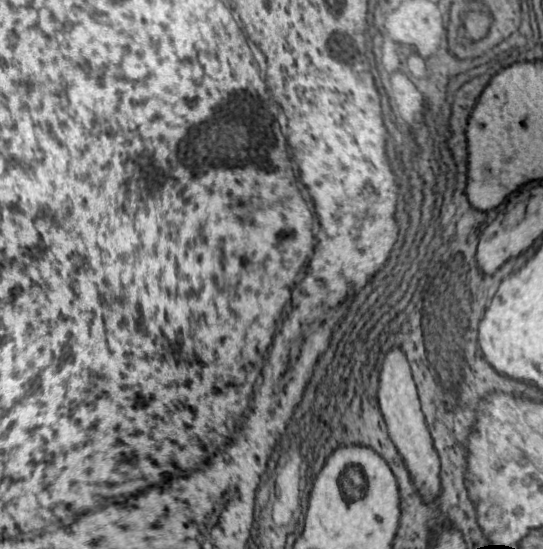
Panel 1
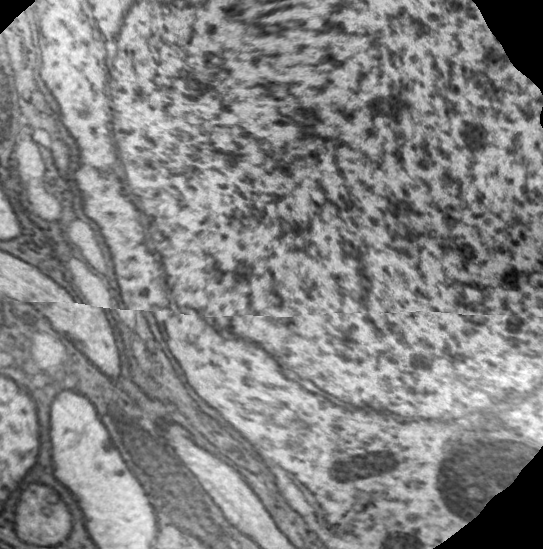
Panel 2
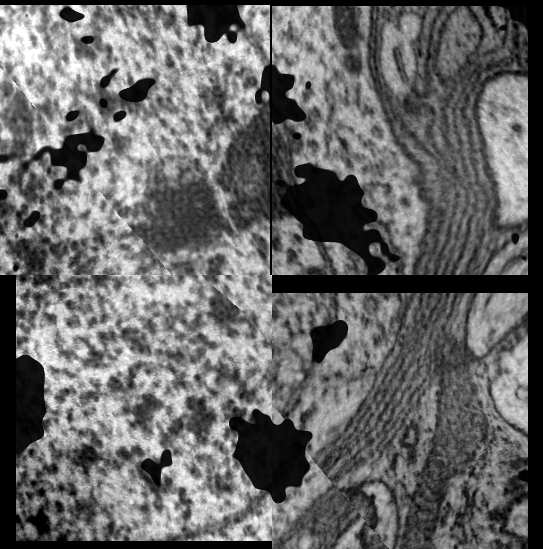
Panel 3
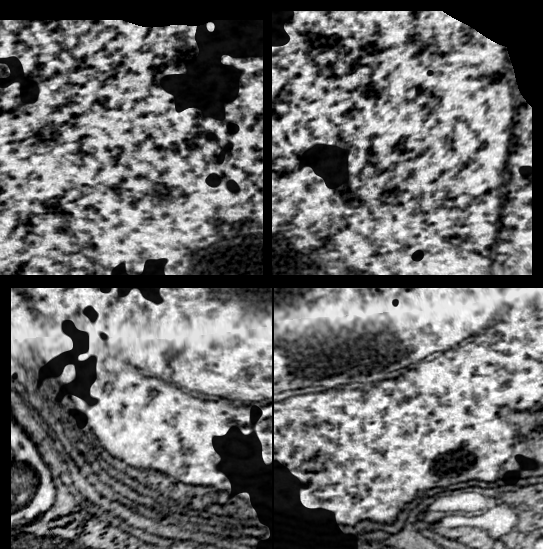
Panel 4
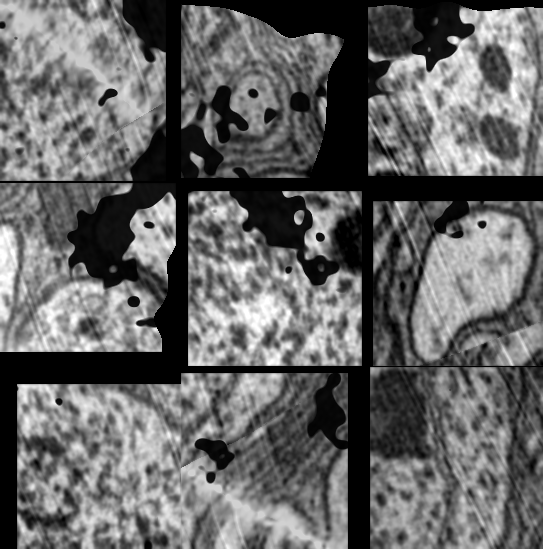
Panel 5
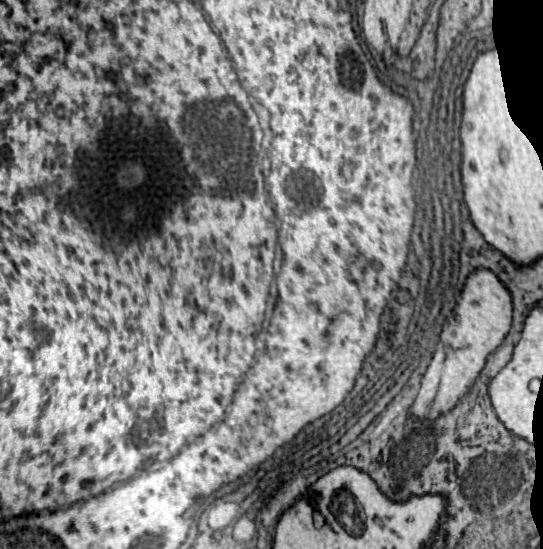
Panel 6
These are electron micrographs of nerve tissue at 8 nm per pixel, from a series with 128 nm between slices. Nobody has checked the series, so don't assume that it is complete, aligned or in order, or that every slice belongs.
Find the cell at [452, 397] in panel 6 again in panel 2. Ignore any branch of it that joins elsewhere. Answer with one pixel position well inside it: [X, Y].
[40, 520]

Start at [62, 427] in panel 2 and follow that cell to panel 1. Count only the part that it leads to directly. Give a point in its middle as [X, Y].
[529, 131]

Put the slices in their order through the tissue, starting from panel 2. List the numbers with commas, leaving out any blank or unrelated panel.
2, 5, 1, 3, 4, 6

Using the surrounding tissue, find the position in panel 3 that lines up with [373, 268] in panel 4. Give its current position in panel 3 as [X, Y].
[176, 96]

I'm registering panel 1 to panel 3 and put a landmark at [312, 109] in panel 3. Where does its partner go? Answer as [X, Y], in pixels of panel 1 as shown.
[308, 87]

